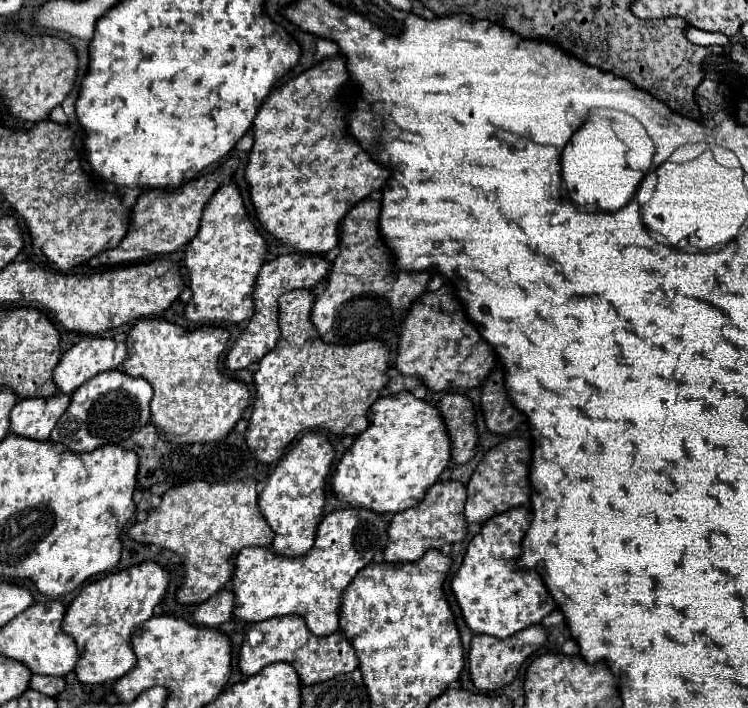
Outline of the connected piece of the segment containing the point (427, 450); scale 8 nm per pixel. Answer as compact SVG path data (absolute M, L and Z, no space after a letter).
M399 392L379 398L369 410L369 422L369 428L355 438L353 446L337 464L335 476L331 478L335 496L351 506L363 506L381 514L397 514L417 506L425 498L427 490L439 482L443 470L451 464L451 440L439 410L425 400L415 398L411 392Z

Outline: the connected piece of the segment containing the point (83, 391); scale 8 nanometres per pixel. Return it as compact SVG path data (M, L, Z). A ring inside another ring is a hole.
M119 368L97 374L75 390L69 410L59 418L51 432L51 440L69 446L75 452L91 452L103 444L121 444L151 420L151 398L153 388L145 378L133 378Z

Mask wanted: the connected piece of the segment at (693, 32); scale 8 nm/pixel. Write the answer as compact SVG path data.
M693 26L687 28L687 38L691 38L691 42L695 42L699 46L711 46L711 44L727 46L731 42L725 34L719 34L719 32L703 32L703 30L697 30Z

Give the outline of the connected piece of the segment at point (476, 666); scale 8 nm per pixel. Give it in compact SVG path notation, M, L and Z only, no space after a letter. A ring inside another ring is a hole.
M529 626L527 630L521 630L515 634L515 638L491 638L485 634L477 634L471 640L471 652L469 652L469 668L471 668L471 680L479 690L491 692L501 690L503 686L511 684L523 666L523 662L537 652L547 642L547 628L541 626Z

